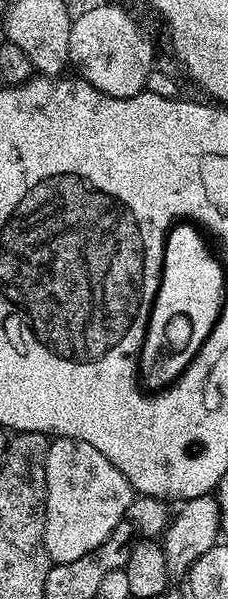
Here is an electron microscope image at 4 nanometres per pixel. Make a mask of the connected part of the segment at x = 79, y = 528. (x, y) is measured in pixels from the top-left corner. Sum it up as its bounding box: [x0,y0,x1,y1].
[45,436,133,564]

